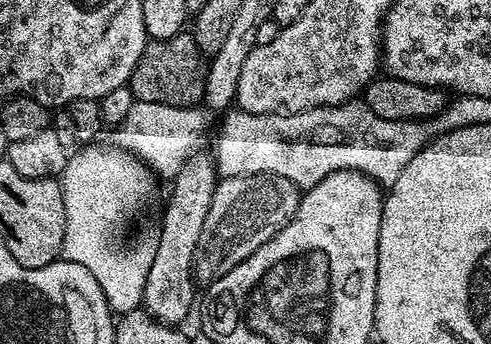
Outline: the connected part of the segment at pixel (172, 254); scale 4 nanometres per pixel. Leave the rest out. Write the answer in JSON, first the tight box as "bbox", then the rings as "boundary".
{"bbox":[142,154,219,326],"boundary":[[[198,154],[172,178],[170,197],[162,212],[162,229],[158,232],[158,244],[153,245],[154,261],[144,286],[142,304],[155,320],[171,326],[181,325],[182,319],[194,304],[194,255],[196,242],[200,242],[200,230],[204,230],[204,218],[208,218],[208,206],[212,206],[212,194],[216,194],[219,182],[218,167],[209,155]]]}

